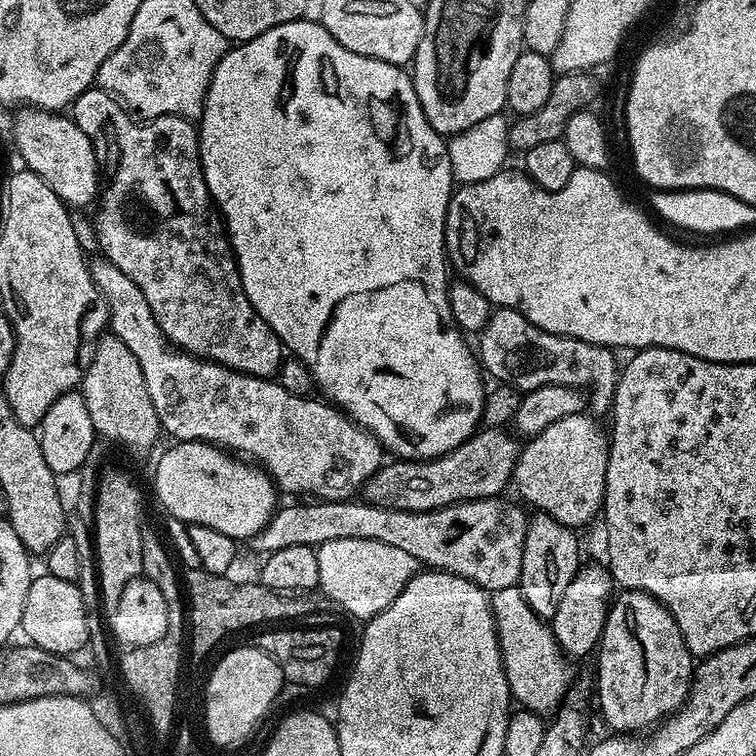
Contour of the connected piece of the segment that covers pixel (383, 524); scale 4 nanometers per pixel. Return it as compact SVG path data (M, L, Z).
M360 498L288 504L285 508L284 505L277 507L266 522L264 529L251 537L250 545L252 544L253 550L260 552L259 554L267 554L286 550L286 546L319 546L338 538L366 538L374 542L386 542L386 546L394 546L397 550L412 555L425 569L458 574L491 594L519 585L522 550L526 542L526 530L530 519L529 513L524 513L525 509L519 503L511 504L510 501L504 499L461 500L459 504L451 504L429 512L407 512L383 508Z

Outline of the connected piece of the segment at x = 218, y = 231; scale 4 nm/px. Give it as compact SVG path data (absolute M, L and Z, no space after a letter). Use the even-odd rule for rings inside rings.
M98 86L90 87L82 94L78 94L78 98L70 106L70 118L80 127L82 134L86 134L86 138L90 138L96 151L96 162L100 166L102 187L98 193L98 200L99 208L101 208L100 217L96 220L96 236L100 239L101 250L104 251L101 253L114 266L118 266L118 270L122 270L122 274L126 274L126 278L130 278L130 282L134 282L134 286L138 286L138 290L142 290L142 298L146 298L146 306L150 306L150 314L154 314L154 322L158 322L165 338L182 352L188 352L191 356L202 360L210 360L213 364L233 368L235 372L241 372L247 376L275 377L285 359L286 349L274 334L274 330L270 330L270 326L262 318L262 314L258 314L254 310L254 306L250 306L250 298L246 298L246 290L242 286L236 257L232 254L232 245L228 243L228 233L224 221L214 211L212 196L208 192L206 178L202 174L197 125L193 121L183 120L181 116L160 116L157 120L141 122L134 118L133 113L129 112L115 96L103 92Z

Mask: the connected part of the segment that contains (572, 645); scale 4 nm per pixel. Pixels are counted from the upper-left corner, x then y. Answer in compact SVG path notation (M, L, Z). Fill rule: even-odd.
M587 563L576 573L575 578L566 586L562 601L558 602L558 608L550 621L555 640L566 656L575 660L588 654L590 656L597 649L613 596L612 576L603 563Z

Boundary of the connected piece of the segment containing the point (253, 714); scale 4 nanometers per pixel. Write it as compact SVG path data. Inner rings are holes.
M255 646L249 648L236 648L233 652L228 652L216 664L216 669L208 676L208 689L204 692L204 728L208 731L208 736L216 744L227 746L234 740L239 740L248 729L252 729L252 724L261 725L263 716L271 710L272 704L277 703L277 696L285 687L286 681L278 662L270 658L262 649Z

